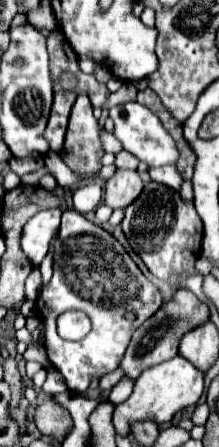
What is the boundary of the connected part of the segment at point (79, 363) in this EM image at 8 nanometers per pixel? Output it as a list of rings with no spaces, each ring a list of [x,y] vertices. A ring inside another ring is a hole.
[[[66,210],[54,242],[54,276],[40,292],[38,302],[38,316],[46,322],[44,346],[48,358],[64,376],[68,388],[84,394],[92,376],[104,376],[118,368],[134,330],[162,306],[162,296],[110,232],[92,224],[80,212]],[[66,310],[84,310],[90,316],[90,338],[64,342],[58,336],[56,318]],[[128,310],[134,312],[134,320],[124,316]]]

